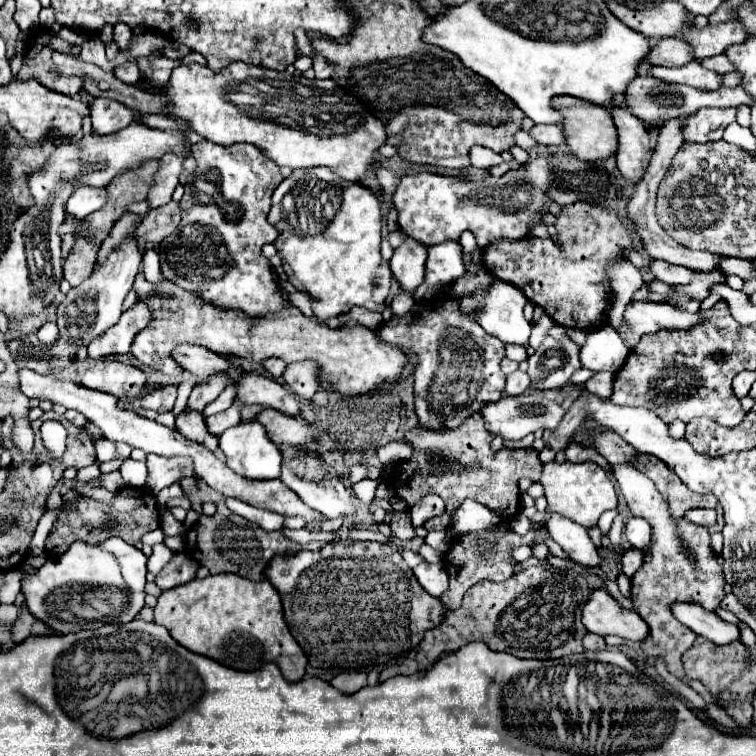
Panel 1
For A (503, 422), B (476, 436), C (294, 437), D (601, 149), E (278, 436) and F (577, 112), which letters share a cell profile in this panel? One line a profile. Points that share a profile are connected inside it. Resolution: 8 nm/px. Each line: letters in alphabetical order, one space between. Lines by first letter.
A
B
C E
D F

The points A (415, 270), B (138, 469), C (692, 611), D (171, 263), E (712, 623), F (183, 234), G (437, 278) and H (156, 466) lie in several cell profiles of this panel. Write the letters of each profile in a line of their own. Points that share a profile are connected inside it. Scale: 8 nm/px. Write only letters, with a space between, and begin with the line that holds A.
A
B
C E
D F
G
H

